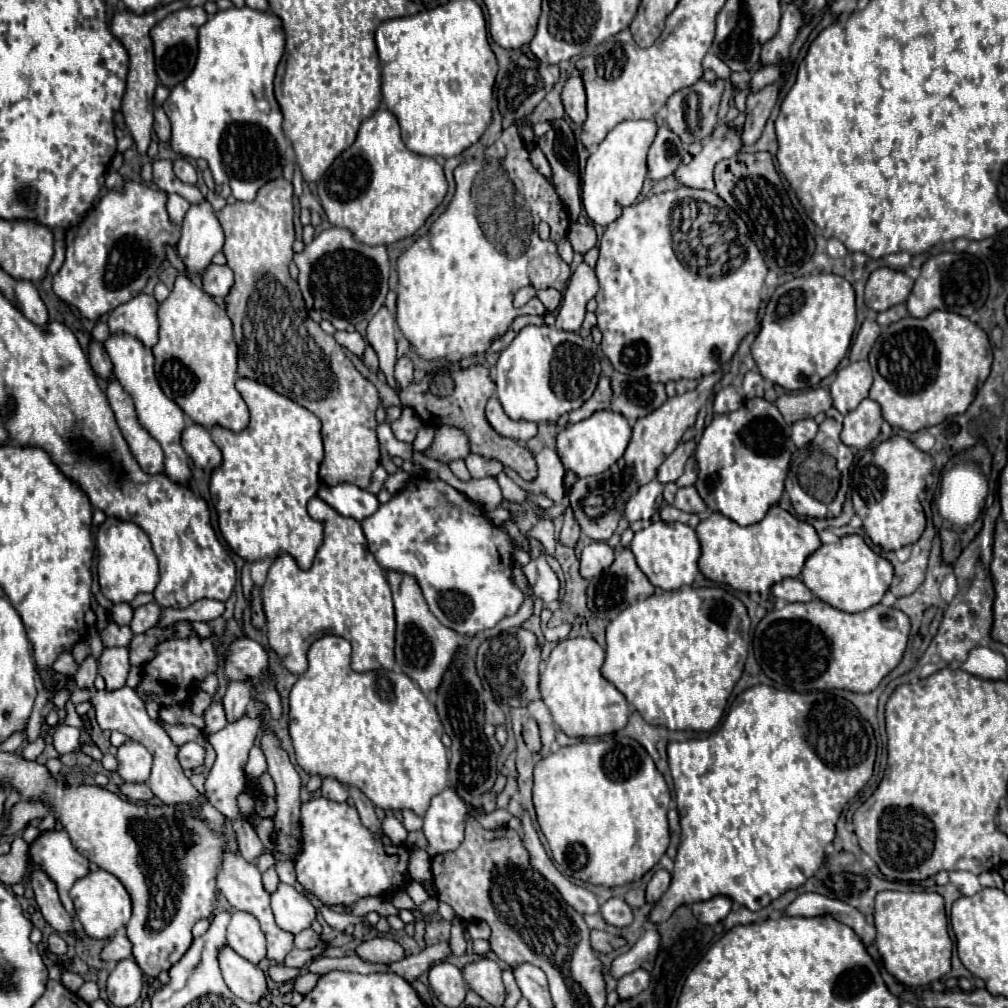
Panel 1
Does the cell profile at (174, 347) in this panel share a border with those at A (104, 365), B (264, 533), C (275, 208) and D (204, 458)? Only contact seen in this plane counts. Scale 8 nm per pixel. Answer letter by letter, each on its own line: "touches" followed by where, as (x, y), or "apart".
A: apart
B: touches (247, 409)
C: touches (232, 335)
D: touches (198, 423)

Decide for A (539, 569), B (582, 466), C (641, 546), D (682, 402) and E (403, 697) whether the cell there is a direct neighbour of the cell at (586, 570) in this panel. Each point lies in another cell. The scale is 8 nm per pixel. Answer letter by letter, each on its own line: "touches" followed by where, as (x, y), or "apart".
A: apart
B: apart
C: apart
D: touches (598, 541)
E: apart

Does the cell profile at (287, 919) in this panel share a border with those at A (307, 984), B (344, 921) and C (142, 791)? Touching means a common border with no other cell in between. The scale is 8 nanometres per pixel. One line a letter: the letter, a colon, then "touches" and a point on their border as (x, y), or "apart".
A: apart
B: touches (310, 901)
C: apart

